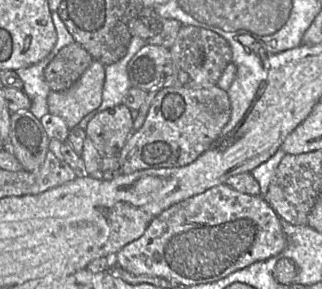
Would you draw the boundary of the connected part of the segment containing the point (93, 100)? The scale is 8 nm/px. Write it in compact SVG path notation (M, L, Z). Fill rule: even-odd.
M93 60L82 76L67 90L48 95L48 110L67 123L69 129L78 127L81 119L97 109L102 102L106 66Z

